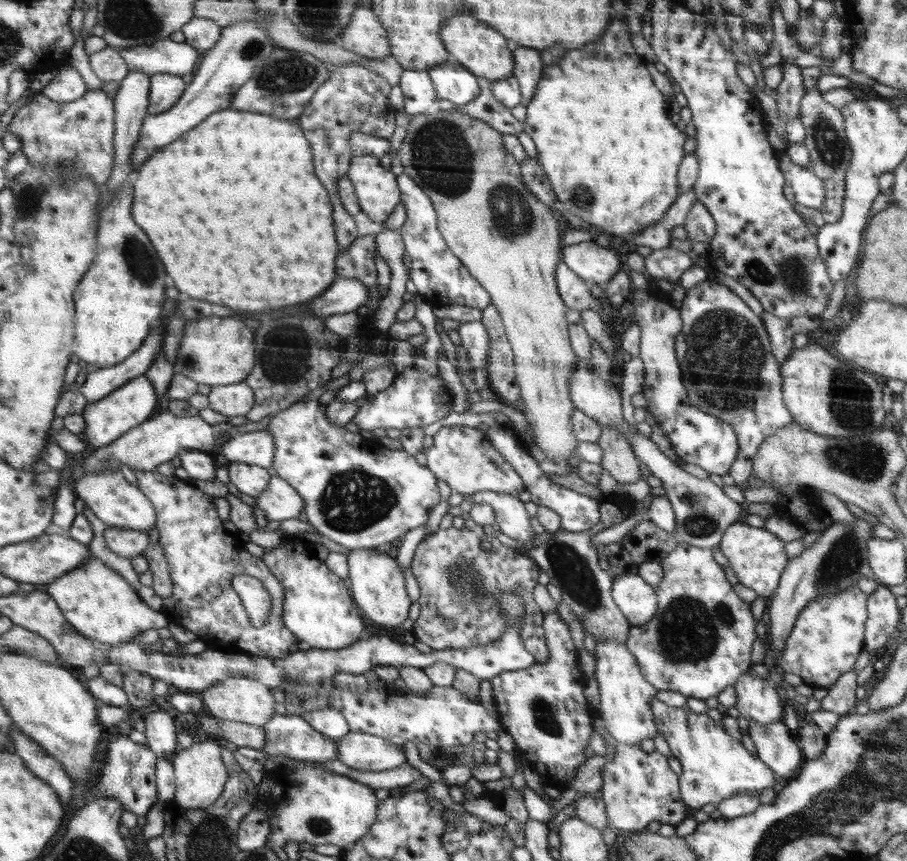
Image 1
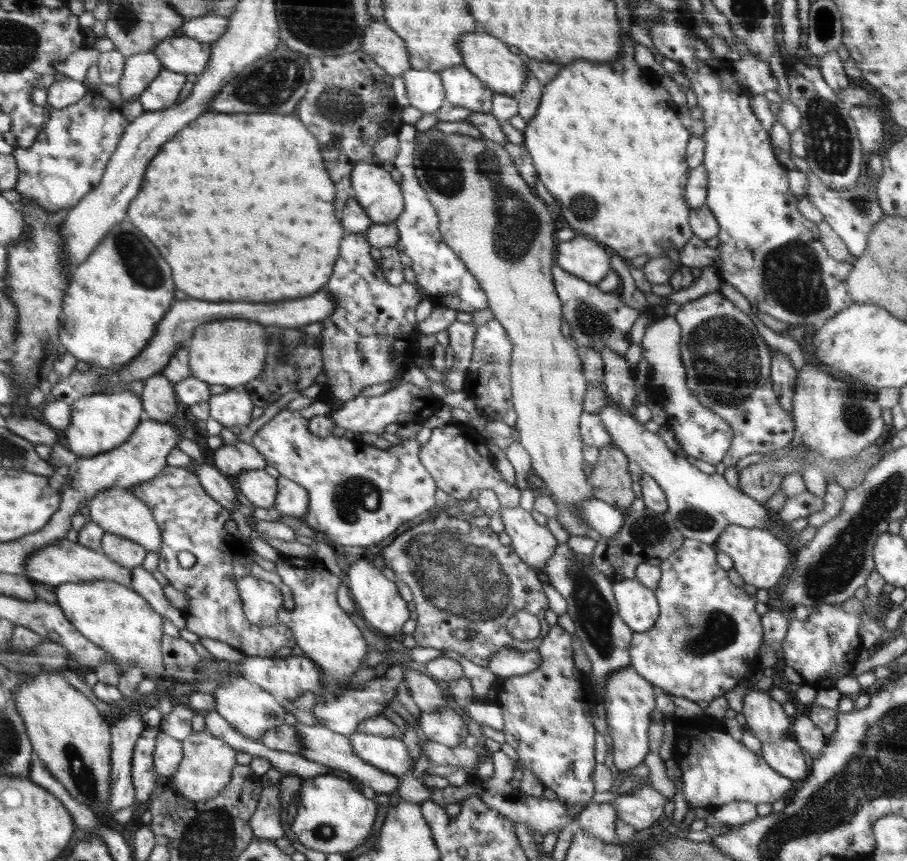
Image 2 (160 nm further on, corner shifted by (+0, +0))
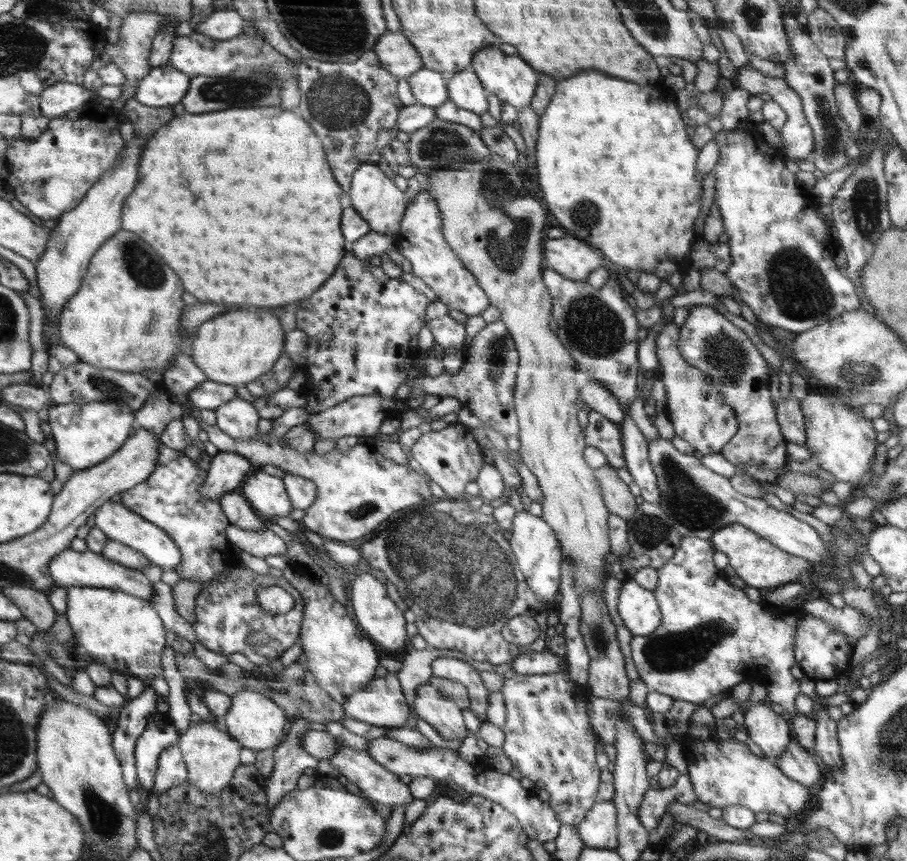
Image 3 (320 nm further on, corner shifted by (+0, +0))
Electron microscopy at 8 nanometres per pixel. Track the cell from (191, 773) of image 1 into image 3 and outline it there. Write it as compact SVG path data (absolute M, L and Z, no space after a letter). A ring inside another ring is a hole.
M200 721L192 723L179 736L177 742L187 768L187 781L205 793L217 793L224 790L235 771L240 767L240 744L230 738L230 734L219 723Z

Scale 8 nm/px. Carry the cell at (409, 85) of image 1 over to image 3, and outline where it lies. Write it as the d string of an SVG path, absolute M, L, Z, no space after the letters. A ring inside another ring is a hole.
M423 67L407 81L419 104L437 107L449 100L447 82L440 72Z

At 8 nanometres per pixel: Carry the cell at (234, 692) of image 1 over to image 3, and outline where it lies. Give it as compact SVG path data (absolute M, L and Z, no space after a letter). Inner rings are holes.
M245 688L242 692L231 695L231 705L228 712L221 719L220 725L230 735L238 737L241 743L254 752L275 749L280 742L280 736L284 734L286 726L286 714L277 701L266 697L264 693L258 692L254 688Z

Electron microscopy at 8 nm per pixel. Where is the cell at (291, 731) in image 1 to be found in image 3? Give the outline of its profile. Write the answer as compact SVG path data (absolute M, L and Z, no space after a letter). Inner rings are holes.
M337 743L337 747L339 748L337 753L328 760L334 768L340 771L341 775L345 776L352 784L356 784L364 792L366 799L375 805L382 816L391 814L397 806L404 806L405 808L415 799L410 792L409 785L402 783L398 775L389 772L382 764L375 761L367 750L349 748L344 743Z

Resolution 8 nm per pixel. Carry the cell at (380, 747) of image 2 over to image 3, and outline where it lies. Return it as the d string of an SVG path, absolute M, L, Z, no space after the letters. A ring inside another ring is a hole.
M385 736L370 740L366 750L375 761L399 777L410 775L412 778L431 777L444 782L450 780L457 783L466 795L479 794L501 804L518 819L527 836L538 842L550 842L550 840L556 840L559 835L562 824L550 805L546 801L539 800L531 790L524 789L520 781L512 778L510 774L499 774L495 769L487 769L480 763L471 765L462 760L457 751L438 747L416 749Z

